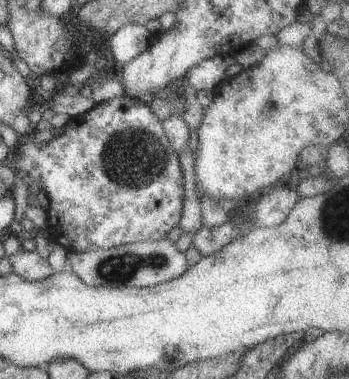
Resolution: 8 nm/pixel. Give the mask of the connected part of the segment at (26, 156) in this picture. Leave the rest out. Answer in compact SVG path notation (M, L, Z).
M123 94L106 101L101 101L100 103L95 103L93 108L85 112L85 114L69 117L61 129L61 134L53 136L44 144L36 142L33 133L23 136L23 138L19 139L18 149L11 154L8 161L11 170L18 173L20 178L27 183L27 186L31 182L35 182L45 192L48 198L48 206L45 209L48 229L55 241L64 244L73 251L92 251L108 249L137 241L158 241L165 239L167 232L171 228L178 226L184 201L182 170L178 161L178 154L171 148L161 121L153 114L150 105L137 102L137 100L130 99Z

